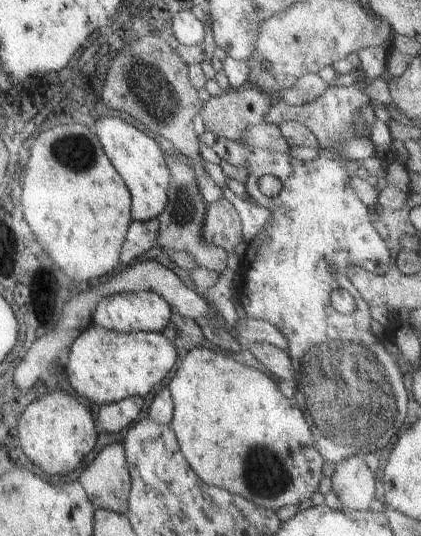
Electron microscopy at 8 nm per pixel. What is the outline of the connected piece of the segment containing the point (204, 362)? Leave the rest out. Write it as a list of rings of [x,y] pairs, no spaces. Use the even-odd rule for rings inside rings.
[[[198,346],[189,349],[188,353],[184,355],[184,359],[181,359],[177,367],[172,370],[167,388],[173,403],[171,420],[167,426],[175,435],[180,453],[192,468],[192,471],[200,478],[200,481],[209,486],[225,489],[233,494],[240,494],[257,506],[269,510],[276,510],[278,507],[284,507],[284,505],[297,505],[303,499],[310,498],[317,491],[317,485],[320,478],[323,477],[321,472],[323,459],[314,447],[311,431],[301,414],[300,408],[293,402],[293,399],[286,398],[278,390],[277,384],[267,374],[264,375],[259,369],[252,366],[236,362],[230,354],[223,357],[218,353],[215,354],[206,348]]]

